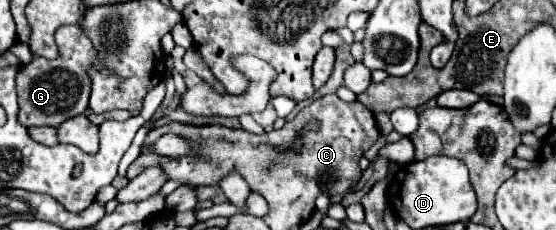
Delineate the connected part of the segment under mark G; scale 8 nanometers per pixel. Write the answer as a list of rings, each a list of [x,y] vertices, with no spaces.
[[[61,26],[57,30],[57,48],[59,48],[59,56],[55,60],[45,60],[45,58],[33,56],[33,62],[23,66],[17,74],[19,108],[21,108],[19,110],[19,122],[25,128],[31,128],[31,126],[53,126],[53,128],[57,128],[67,118],[83,114],[87,104],[89,104],[89,74],[87,74],[87,70],[91,68],[91,64],[95,60],[93,44],[89,42],[89,38],[85,38],[81,34],[79,26]]]

